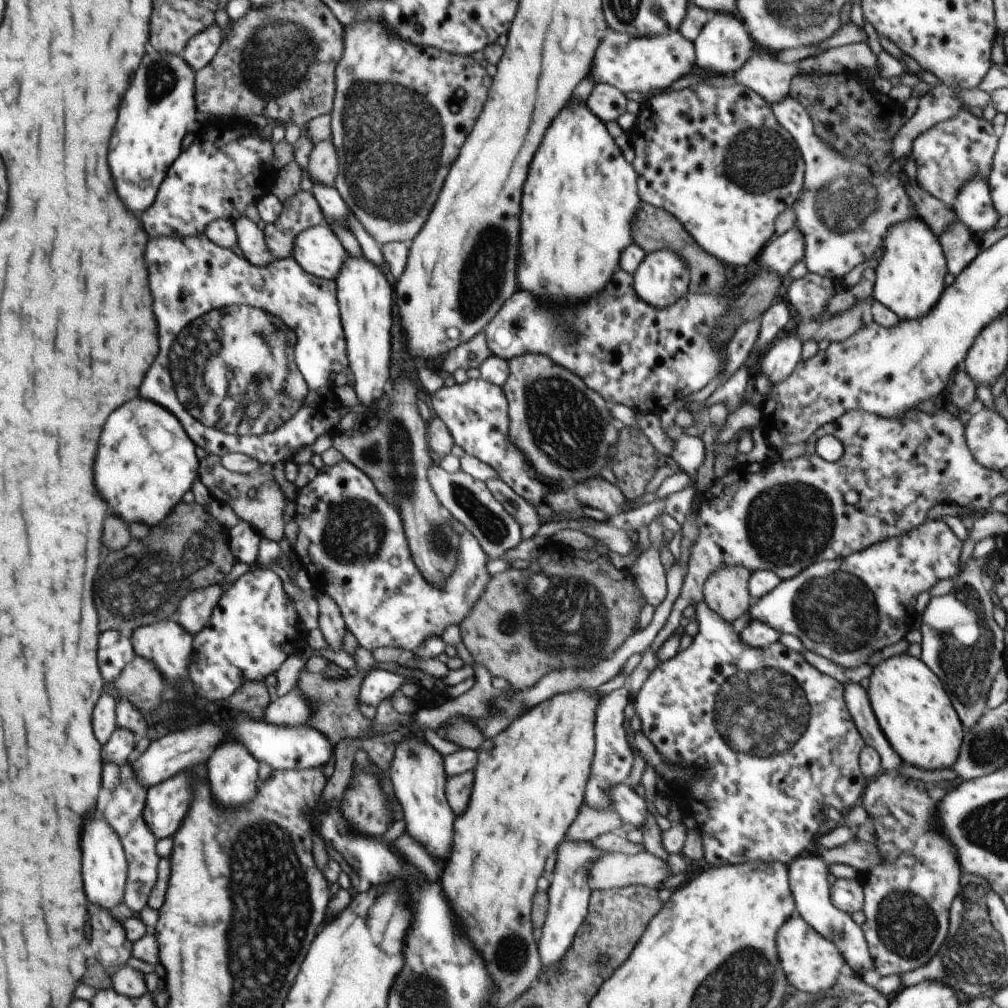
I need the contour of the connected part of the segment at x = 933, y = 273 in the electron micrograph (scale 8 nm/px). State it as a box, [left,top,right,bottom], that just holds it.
[873,217,949,320]

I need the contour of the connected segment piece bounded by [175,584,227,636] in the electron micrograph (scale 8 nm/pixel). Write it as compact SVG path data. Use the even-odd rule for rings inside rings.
M210 585L203 589L190 591L181 600L181 606L175 615L178 624L182 625L192 636L198 634L212 618L214 607L220 603L226 586Z

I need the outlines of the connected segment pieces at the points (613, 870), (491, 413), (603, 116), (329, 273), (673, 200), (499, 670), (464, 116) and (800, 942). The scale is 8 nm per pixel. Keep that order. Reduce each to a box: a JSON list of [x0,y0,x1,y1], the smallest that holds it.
[[591,851,674,890],[431,378,569,507],[586,82,628,123],[292,224,348,280],[631,83,805,266],[458,542,648,691],[331,21,492,248],[776,914,847,995]]

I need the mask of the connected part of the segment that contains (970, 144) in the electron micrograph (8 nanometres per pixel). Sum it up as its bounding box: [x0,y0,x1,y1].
[911,106,999,210]

